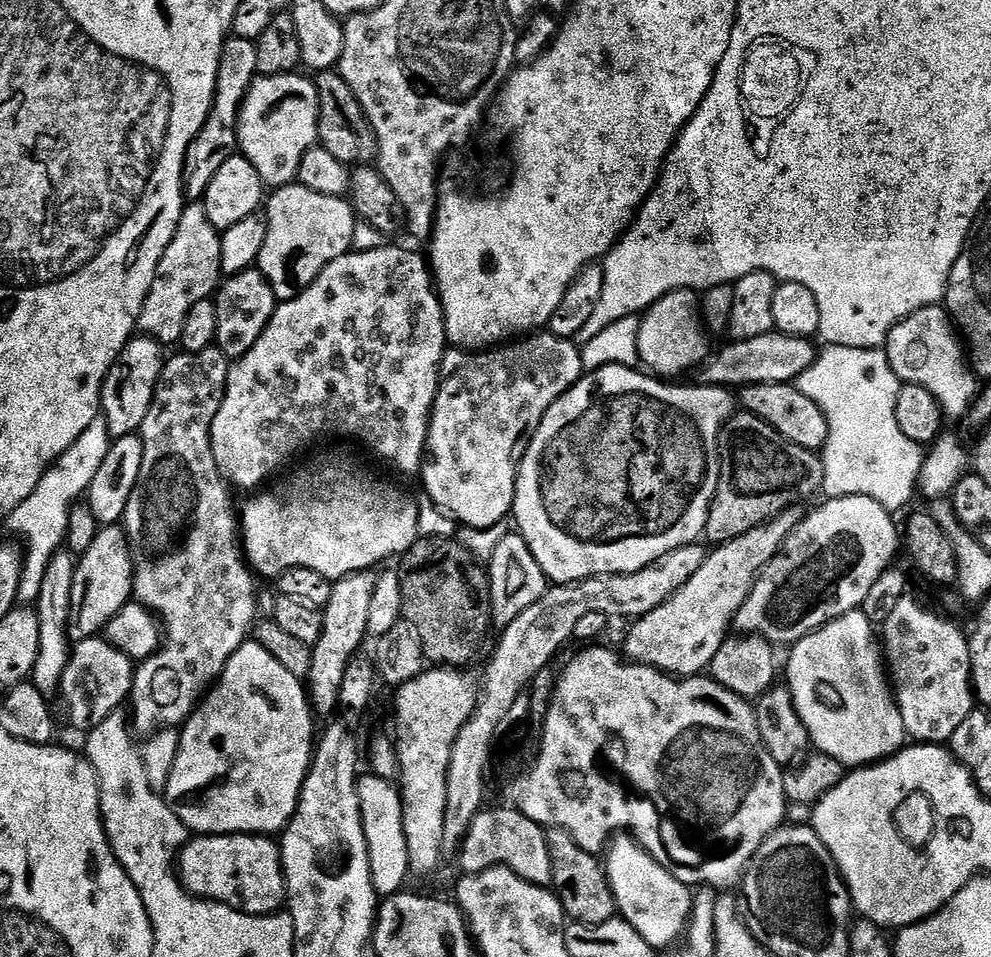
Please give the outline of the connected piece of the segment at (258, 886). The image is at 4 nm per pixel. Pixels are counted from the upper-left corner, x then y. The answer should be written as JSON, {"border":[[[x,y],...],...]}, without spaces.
{"border":[[[268,834],[197,835],[180,850],[178,875],[193,896],[229,904],[248,916],[279,913],[286,900],[280,845]]]}

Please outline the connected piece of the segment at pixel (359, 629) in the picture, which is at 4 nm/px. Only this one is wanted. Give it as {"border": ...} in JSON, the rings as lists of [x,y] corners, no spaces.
{"border":[[[372,570],[352,572],[342,577],[333,583],[330,602],[322,606],[322,638],[311,645],[313,661],[306,679],[306,691],[317,713],[332,712],[338,708],[347,664],[361,651],[360,643],[368,636],[366,618],[370,618],[370,602],[374,598],[376,577],[377,573]]]}

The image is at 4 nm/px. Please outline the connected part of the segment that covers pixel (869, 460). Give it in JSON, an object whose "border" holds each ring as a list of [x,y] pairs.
{"border":[[[846,346],[825,347],[816,359],[796,377],[794,383],[806,398],[818,402],[822,414],[826,414],[828,437],[822,449],[824,462],[825,497],[865,495],[882,507],[897,510],[908,503],[917,493],[920,467],[926,455],[918,442],[902,434],[896,417],[896,399],[900,393],[901,380],[891,369],[887,354],[878,348],[847,348]]]}

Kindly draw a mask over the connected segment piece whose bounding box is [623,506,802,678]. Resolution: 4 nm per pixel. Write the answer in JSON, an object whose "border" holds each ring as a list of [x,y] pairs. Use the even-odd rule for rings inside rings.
{"border":[[[793,506],[767,524],[742,534],[725,544],[718,544],[704,557],[704,561],[688,581],[668,600],[639,617],[624,640],[623,655],[629,661],[649,664],[669,676],[683,678],[701,675],[730,636],[730,625],[736,611],[750,594],[752,582],[780,551],[784,539],[802,519],[799,507]]]}

